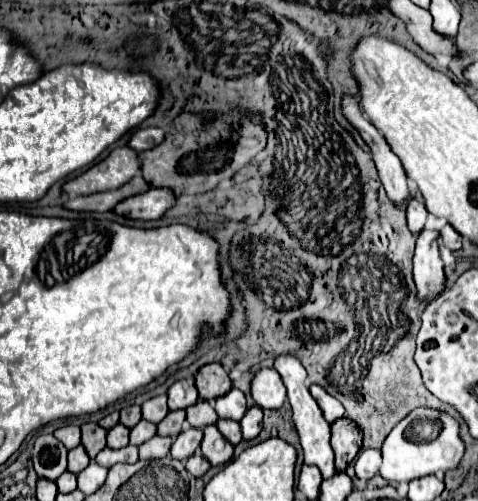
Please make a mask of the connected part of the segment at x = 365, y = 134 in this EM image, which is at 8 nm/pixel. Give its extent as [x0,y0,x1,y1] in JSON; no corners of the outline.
[342,95,408,205]

